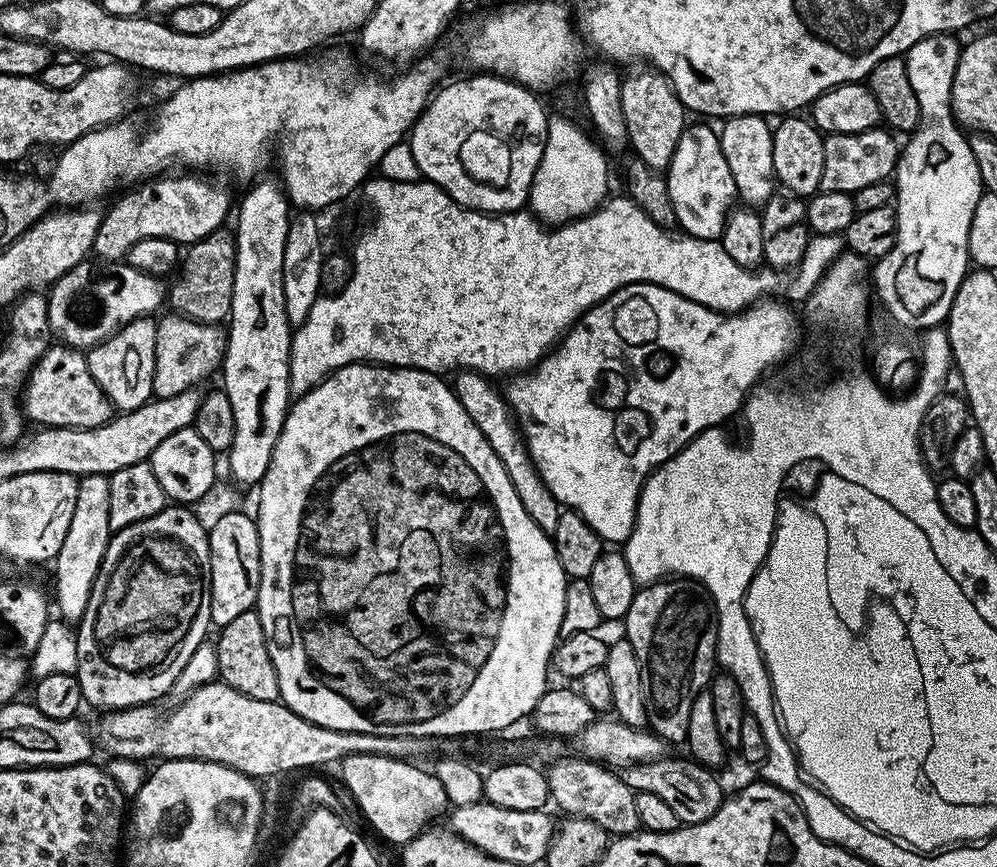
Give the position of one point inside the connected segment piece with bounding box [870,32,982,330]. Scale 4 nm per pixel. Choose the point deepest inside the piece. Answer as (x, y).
(936, 183)

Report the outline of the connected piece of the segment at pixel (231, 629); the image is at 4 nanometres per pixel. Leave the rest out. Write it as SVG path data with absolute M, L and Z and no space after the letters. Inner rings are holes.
M259 611L238 614L234 622L219 629L218 635L220 637L214 640L214 647L220 667L219 679L252 699L279 701L278 674L274 670L274 662L268 653L268 643L262 630Z

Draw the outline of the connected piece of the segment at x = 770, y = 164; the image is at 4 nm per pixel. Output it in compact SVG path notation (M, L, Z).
M729 116L721 124L724 125L718 128L720 145L726 166L730 166L730 174L734 174L737 197L745 205L763 206L778 188L774 174L773 125L763 116Z

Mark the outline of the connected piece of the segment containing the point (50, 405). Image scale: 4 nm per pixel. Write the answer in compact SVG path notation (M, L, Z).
M67 346L49 347L36 364L32 365L31 372L26 377L26 383L22 389L22 408L28 411L32 420L37 420L37 425L50 428L97 428L114 415L114 405L108 399L94 380L88 365L88 357L81 349Z

